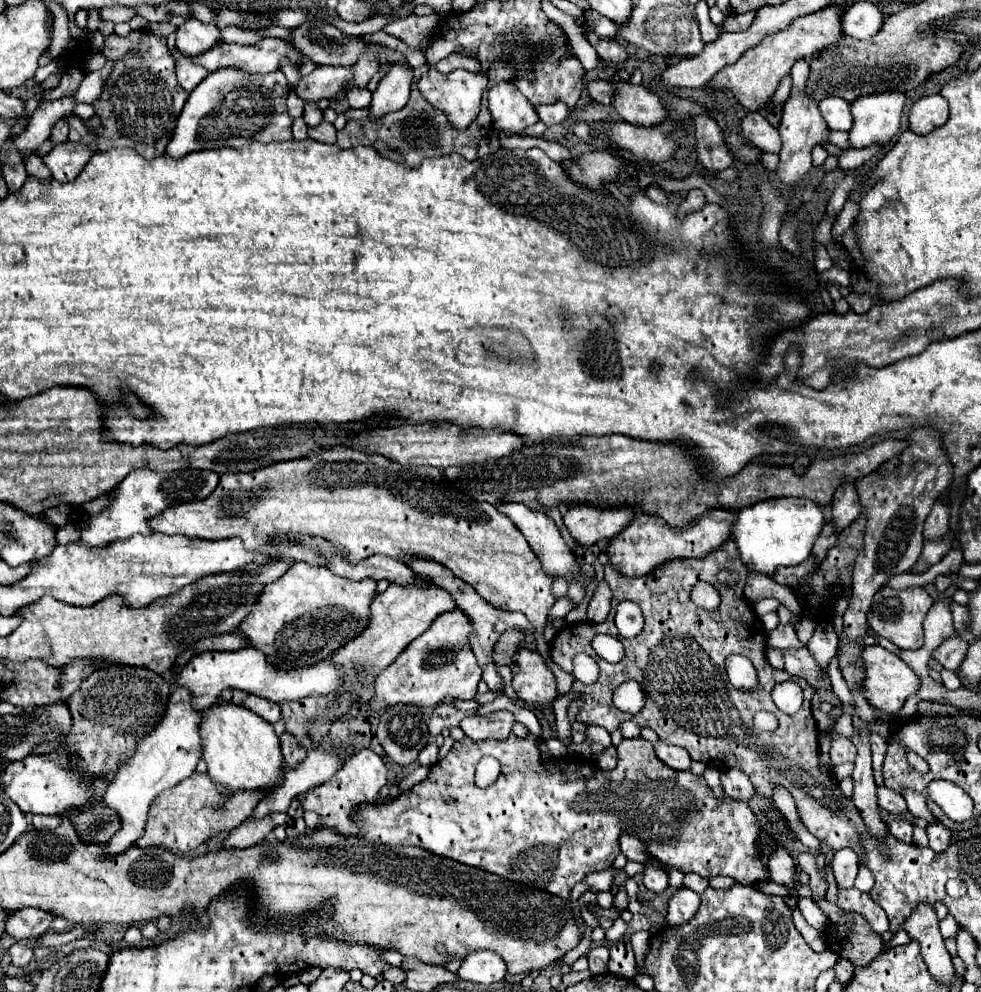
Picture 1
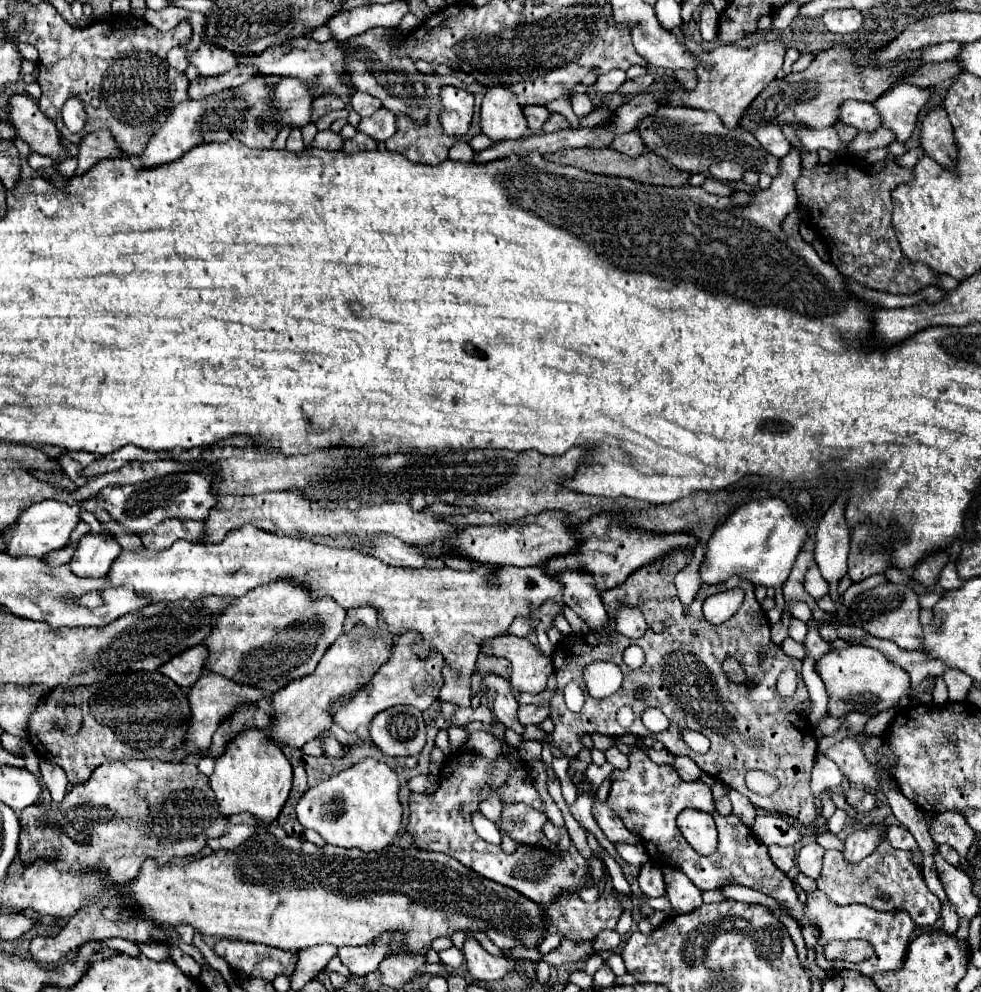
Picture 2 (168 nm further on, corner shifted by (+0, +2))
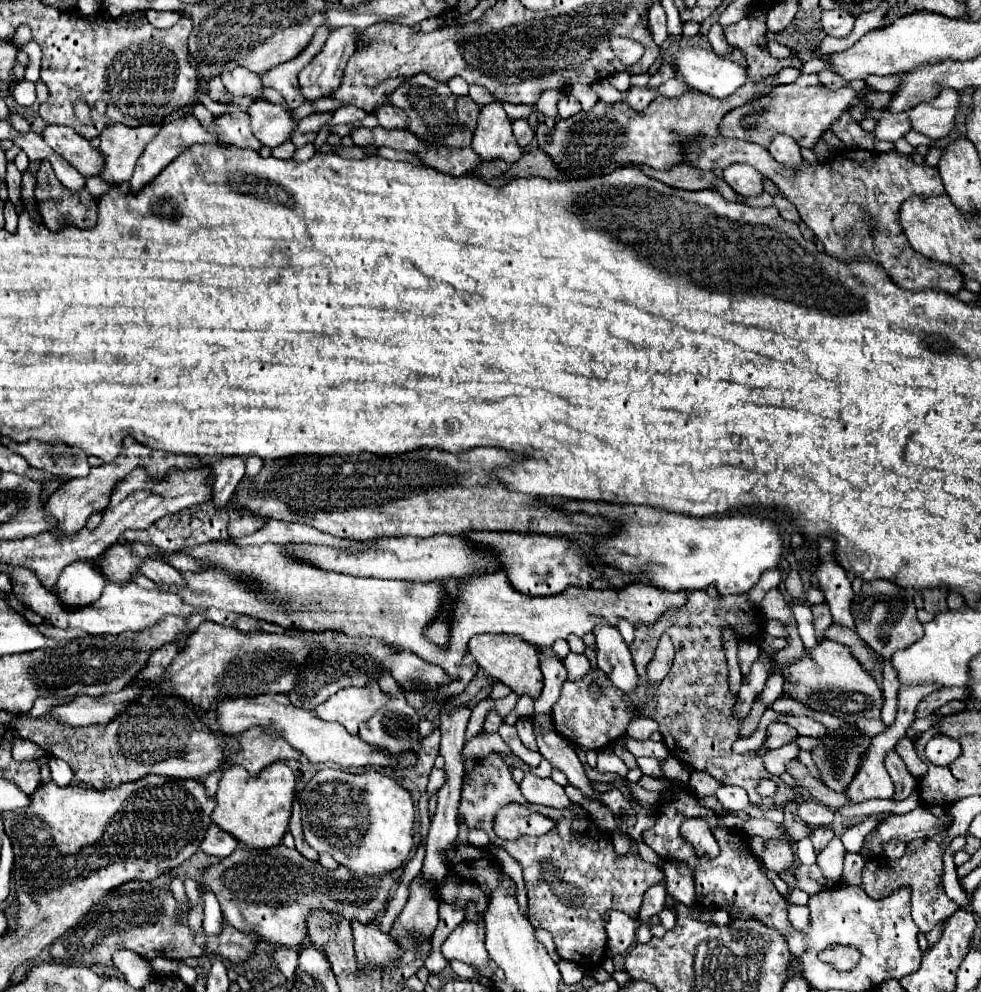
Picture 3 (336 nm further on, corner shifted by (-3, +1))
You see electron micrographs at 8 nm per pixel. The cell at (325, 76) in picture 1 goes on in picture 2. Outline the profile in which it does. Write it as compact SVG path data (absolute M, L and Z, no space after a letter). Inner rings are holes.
M283 78L275 86L275 106L281 110L281 124L305 126L311 122L313 98L311 86L299 78Z

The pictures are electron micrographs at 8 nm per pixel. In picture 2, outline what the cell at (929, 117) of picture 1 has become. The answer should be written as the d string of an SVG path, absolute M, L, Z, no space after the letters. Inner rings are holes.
M935 106L921 122L921 148L939 164L953 166L955 140L953 128L943 106Z

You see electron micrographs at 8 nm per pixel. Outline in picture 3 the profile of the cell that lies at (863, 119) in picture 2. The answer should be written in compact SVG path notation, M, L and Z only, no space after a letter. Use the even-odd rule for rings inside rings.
M882 111L882 117L876 125L876 139L880 141L898 141L902 139L908 131L910 131L910 119L906 113L888 113L888 111Z

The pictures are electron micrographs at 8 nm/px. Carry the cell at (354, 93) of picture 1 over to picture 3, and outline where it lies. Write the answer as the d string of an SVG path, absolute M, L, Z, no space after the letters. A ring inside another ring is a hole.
M386 105L386 107L382 107L380 111L374 111L374 115L378 117L380 125L386 127L386 129L394 129L394 127L406 129L406 113L404 113L402 109L394 107L394 105L392 105L392 107Z

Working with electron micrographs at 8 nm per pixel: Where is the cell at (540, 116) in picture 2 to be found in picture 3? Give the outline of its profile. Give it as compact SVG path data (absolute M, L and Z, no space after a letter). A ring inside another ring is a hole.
M516 119L516 121L512 123L512 127L514 127L514 137L518 139L518 145L520 145L522 149L528 147L528 145L534 141L534 131L530 129L530 125L528 125L526 119Z

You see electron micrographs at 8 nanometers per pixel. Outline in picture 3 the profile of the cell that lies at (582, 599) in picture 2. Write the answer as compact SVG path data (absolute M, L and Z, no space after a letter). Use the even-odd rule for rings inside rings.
M598 625L594 635L598 645L598 669L608 675L614 687L624 693L632 693L638 687L638 673L620 631L610 625Z

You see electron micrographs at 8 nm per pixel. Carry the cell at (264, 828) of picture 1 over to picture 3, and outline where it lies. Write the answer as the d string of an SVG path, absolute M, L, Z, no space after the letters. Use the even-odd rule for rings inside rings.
M210 825L206 829L206 835L202 839L202 845L200 849L208 855L214 855L214 857L226 857L230 855L234 849L238 847L238 841L232 837L232 835L226 835L222 829L218 829L216 825Z

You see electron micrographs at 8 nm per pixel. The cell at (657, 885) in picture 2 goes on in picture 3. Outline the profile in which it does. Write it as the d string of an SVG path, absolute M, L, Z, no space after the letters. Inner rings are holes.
M654 885L646 891L640 913L638 913L638 923L648 923L654 915L658 915L664 907L664 899L666 899L666 889L662 885Z

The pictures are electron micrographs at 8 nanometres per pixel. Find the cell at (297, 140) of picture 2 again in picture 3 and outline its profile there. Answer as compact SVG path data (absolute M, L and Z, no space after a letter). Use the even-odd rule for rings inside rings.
M286 141L286 143L278 145L278 147L274 147L274 149L272 149L272 155L274 155L276 159L292 159L294 151L296 151L294 143L292 143L292 141Z

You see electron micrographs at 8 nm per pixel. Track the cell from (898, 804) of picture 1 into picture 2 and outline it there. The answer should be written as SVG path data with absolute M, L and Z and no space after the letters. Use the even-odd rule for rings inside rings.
M853 788L853 790L847 790L845 792L845 800L849 806L857 808L857 812L869 812L877 806L877 796L869 790L859 790L859 788Z

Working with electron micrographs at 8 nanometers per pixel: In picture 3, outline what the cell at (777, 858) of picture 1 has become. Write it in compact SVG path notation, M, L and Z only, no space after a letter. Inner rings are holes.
M766 841L764 851L762 851L762 859L764 859L766 867L776 873L782 869L788 869L794 863L792 845L786 841Z

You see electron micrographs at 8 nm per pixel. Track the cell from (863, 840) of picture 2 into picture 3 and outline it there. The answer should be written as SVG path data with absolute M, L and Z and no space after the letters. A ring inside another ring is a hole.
M916 807L910 813L904 815L890 815L886 821L874 831L872 835L872 855L882 853L882 843L888 843L892 839L900 839L904 843L910 843L914 839L928 839L938 837L942 831L946 831L952 825L952 815L936 817L924 807Z

